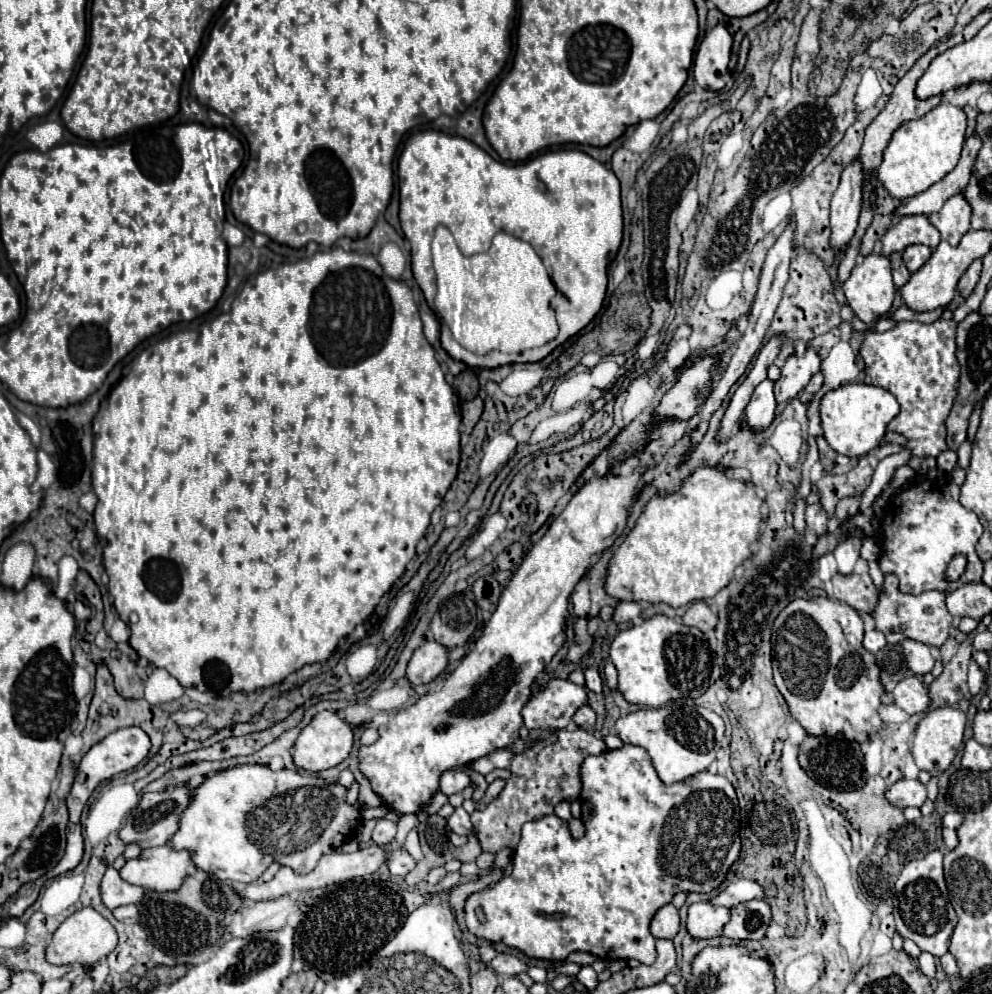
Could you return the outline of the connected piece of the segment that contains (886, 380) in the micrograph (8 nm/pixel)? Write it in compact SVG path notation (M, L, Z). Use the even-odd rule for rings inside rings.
M938 318L932 324L922 322L898 322L892 330L886 332L870 332L866 334L860 356L864 360L864 372L870 376L876 386L892 392L900 402L900 414L888 424L888 430L898 432L906 438L906 448L912 452L912 456L932 456L936 458L940 452L944 452L946 446L946 418L952 410L954 398L958 394L958 360L956 360L956 322Z

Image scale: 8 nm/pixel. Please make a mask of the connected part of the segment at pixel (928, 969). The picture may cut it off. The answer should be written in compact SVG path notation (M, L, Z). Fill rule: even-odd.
M922 952L922 954L918 956L918 960L920 960L920 968L922 968L922 972L924 972L928 978L934 978L934 976L936 976L936 964L934 964L934 956L932 956L932 954Z

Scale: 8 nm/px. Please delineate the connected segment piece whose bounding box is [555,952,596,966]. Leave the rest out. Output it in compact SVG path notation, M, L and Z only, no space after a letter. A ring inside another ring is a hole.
M574 952L572 953L572 959L566 958L566 960L562 962L555 962L555 964L563 964L569 961L577 963L580 966L589 966L592 965L593 962L596 960L596 957L587 952Z

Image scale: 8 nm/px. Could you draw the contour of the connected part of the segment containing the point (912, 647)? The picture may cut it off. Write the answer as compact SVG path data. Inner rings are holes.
M906 638L900 642L902 644L902 650L904 650L904 656L906 656L906 662L908 662L908 668L914 672L914 674L926 674L932 670L934 666L934 658L932 658L932 652L926 644L922 642L916 642L912 638Z

